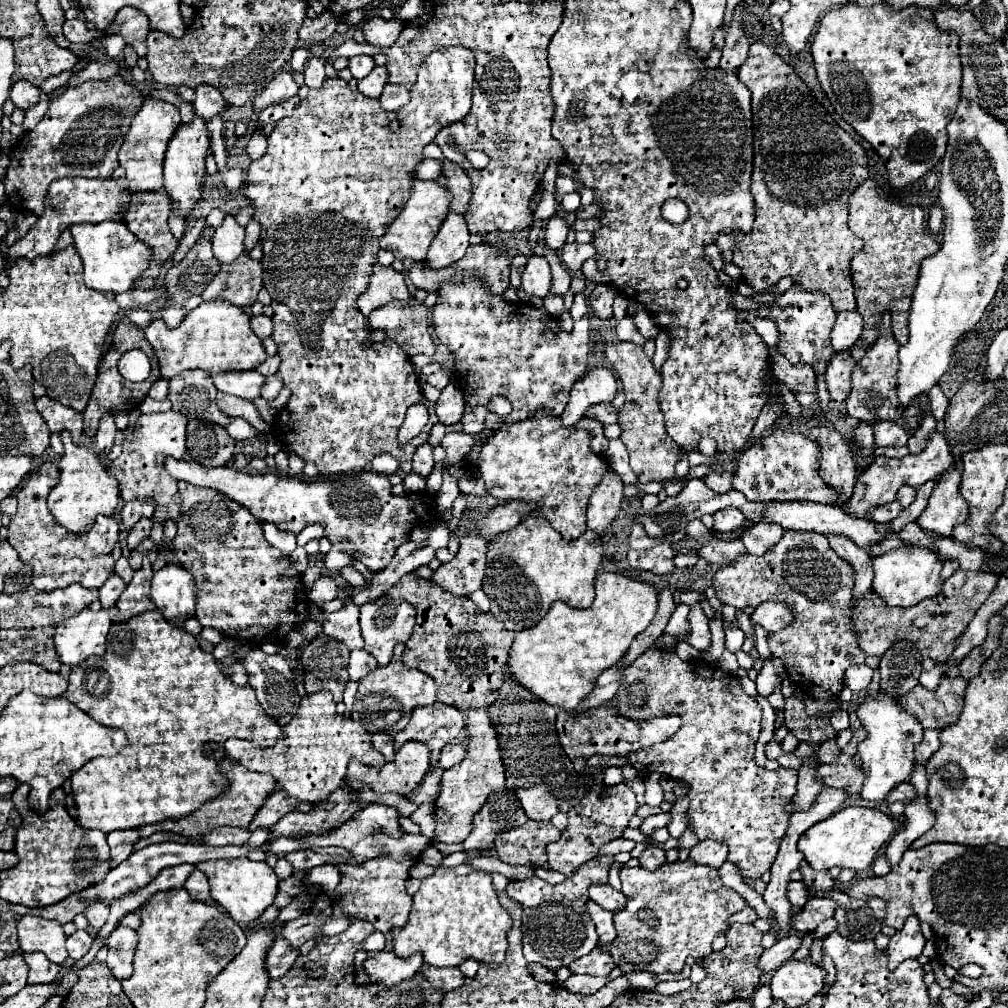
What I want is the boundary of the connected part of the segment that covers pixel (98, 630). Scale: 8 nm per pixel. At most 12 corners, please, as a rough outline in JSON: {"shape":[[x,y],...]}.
{"shape":[[115,609],[59,623],[53,639],[61,663],[75,667],[103,655]]}

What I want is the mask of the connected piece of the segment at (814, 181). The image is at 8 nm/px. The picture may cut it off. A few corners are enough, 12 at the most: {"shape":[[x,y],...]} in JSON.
{"shape":[[763,43],[755,223],[733,263],[853,311],[849,195],[867,155]]}

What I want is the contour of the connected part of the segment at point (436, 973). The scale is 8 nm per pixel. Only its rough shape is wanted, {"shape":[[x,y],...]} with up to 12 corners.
{"shape":[[427,967],[419,971],[433,989],[449,993],[463,985],[457,967]]}

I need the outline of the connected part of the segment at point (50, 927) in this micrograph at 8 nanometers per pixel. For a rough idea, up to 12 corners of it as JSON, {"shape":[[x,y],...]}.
{"shape":[[23,915],[17,921],[23,953],[41,951],[63,965],[67,937],[57,921]]}

